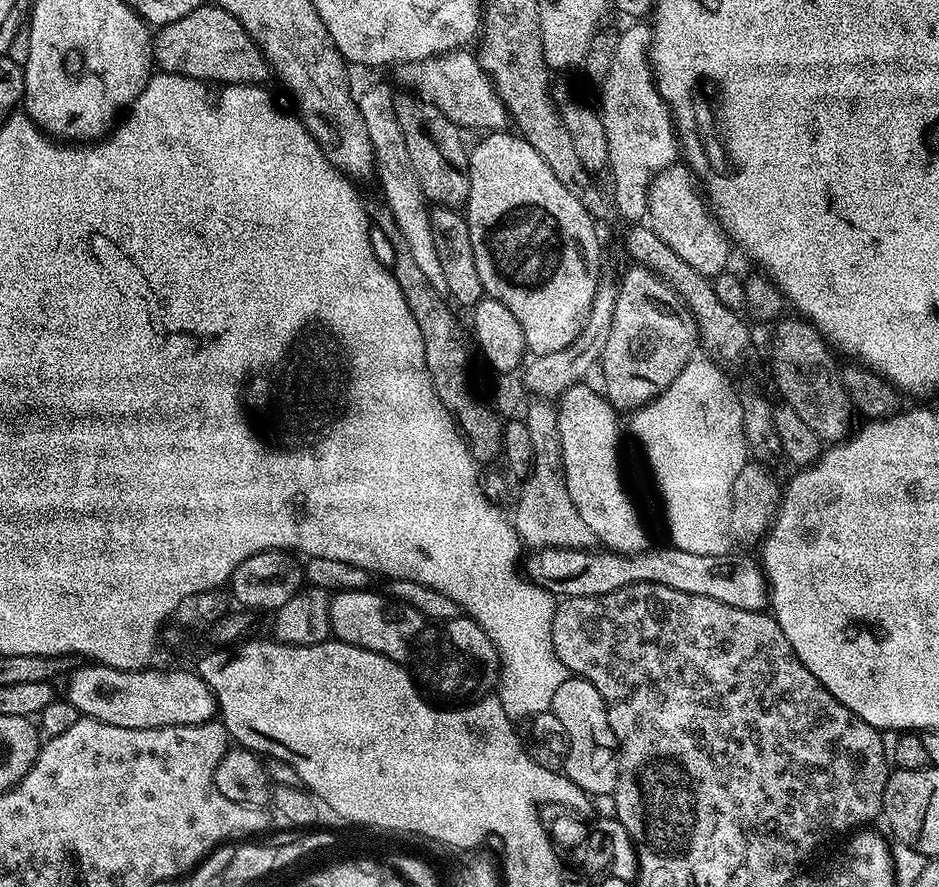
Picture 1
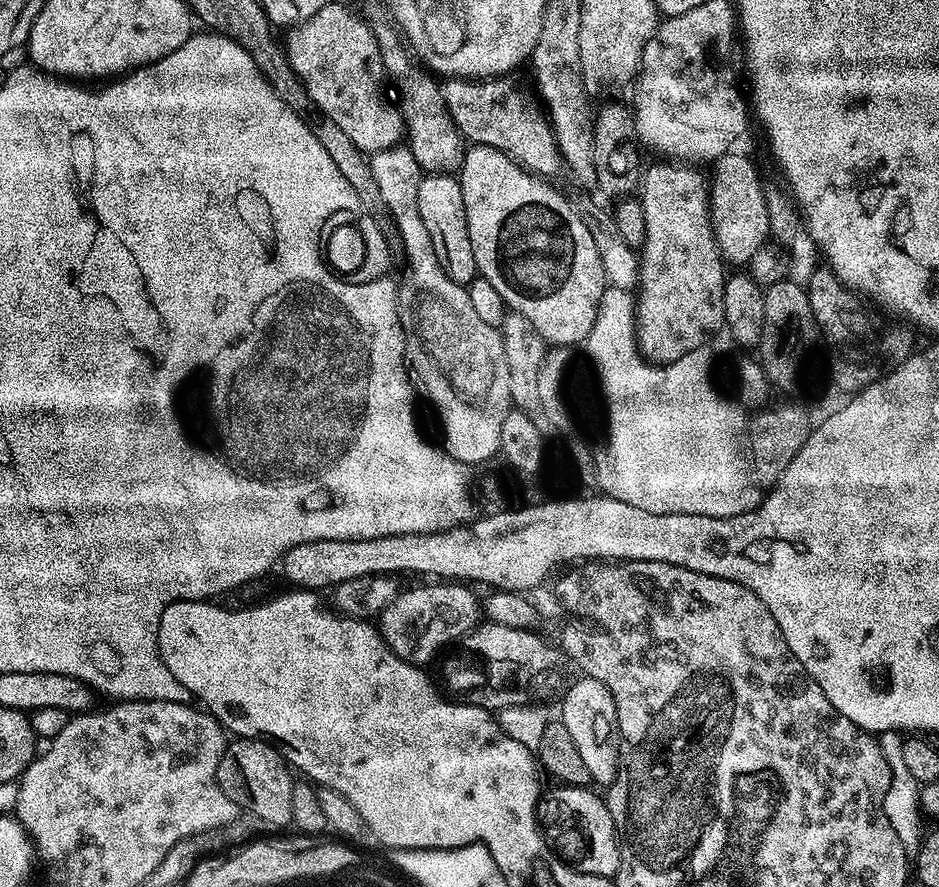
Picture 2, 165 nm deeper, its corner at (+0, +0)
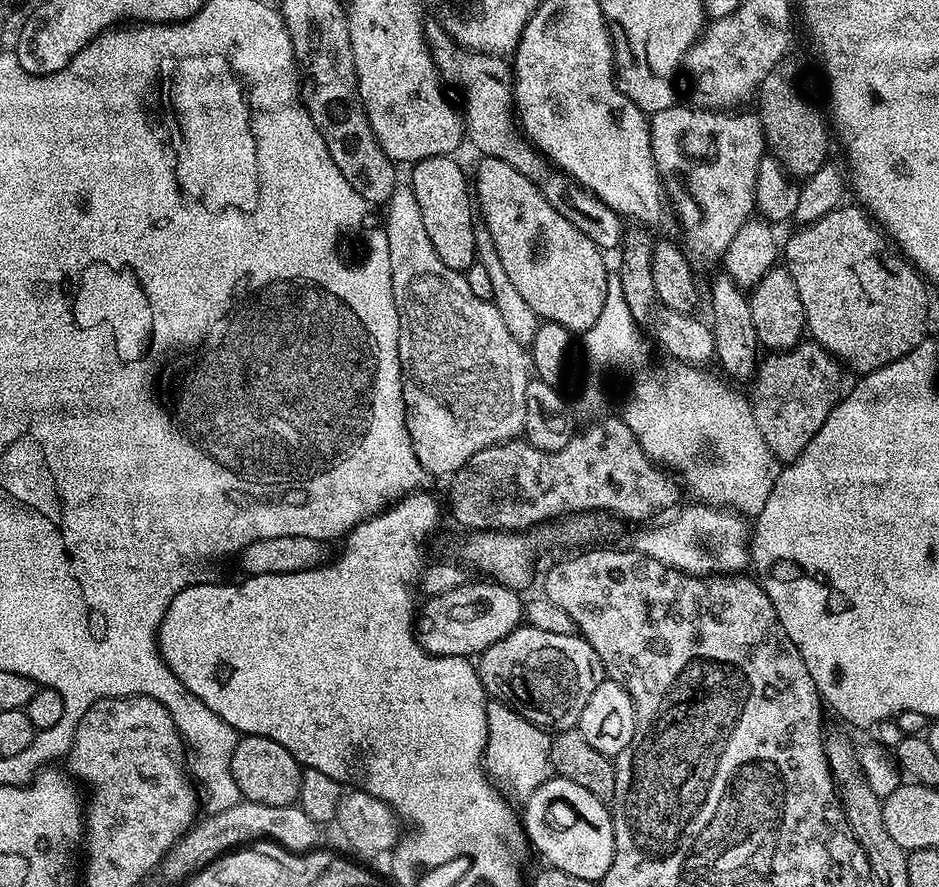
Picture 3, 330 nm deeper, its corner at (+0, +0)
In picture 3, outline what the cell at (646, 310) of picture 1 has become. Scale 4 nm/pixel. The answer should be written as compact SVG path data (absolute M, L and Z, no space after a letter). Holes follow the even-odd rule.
M677 102L672 108L651 113L648 129L656 169L664 183L664 191L668 193L675 219L684 227L686 248L693 257L701 256L704 260L723 257L726 246L730 246L730 238L738 234L756 208L758 166L766 155L764 124L755 111L742 111L709 110L703 106L683 108L683 103Z

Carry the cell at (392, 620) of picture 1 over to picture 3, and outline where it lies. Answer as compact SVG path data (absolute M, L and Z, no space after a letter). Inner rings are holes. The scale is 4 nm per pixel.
M469 582L463 584L460 588L450 590L446 594L438 594L437 596L429 596L419 605L418 615L414 620L414 627L416 629L416 641L425 648L431 656L466 656L469 658L479 657L480 653L485 652L490 646L494 646L494 642L498 642L502 638L506 638L506 634L510 634L515 628L521 627L522 617L526 612L526 604L522 599L520 601L521 593L514 588L508 588L505 584L497 584L495 582L484 582L488 584L475 584Z

